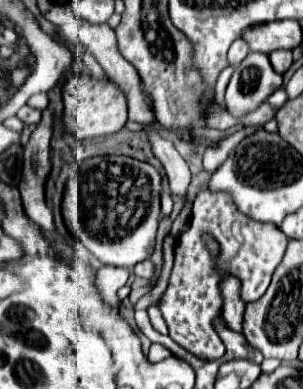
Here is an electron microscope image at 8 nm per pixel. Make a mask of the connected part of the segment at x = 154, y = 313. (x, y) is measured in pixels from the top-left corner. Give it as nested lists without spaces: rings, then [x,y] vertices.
[[[151,305],[148,308],[147,312],[153,327],[155,327],[155,329],[157,329],[157,331],[159,331],[161,334],[168,333],[167,325],[162,317],[159,308],[157,306]]]

